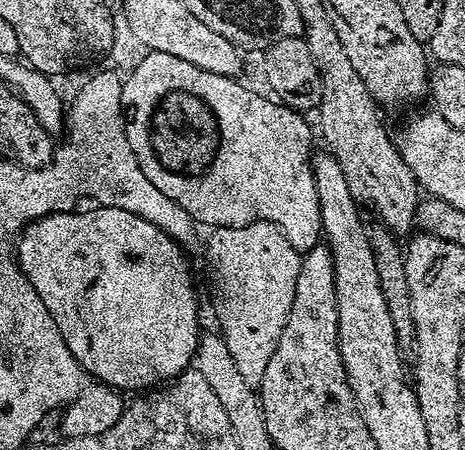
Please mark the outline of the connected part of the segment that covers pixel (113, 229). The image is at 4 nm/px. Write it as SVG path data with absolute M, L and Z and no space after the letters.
M99 205L92 208L85 210L84 213L70 211L47 214L24 226L17 238L17 264L29 279L29 283L33 283L37 295L41 295L41 303L45 303L45 311L53 315L53 323L57 323L57 331L61 331L61 339L65 339L65 347L69 347L73 359L77 359L77 363L85 370L88 378L120 391L128 391L127 389L147 391L152 387L162 386L178 377L194 362L195 350L199 347L201 332L199 301L195 298L195 285L191 282L191 265L183 254L184 246L161 228L154 226L149 219L142 218L141 215L130 214L129 211L123 211L118 207Z

